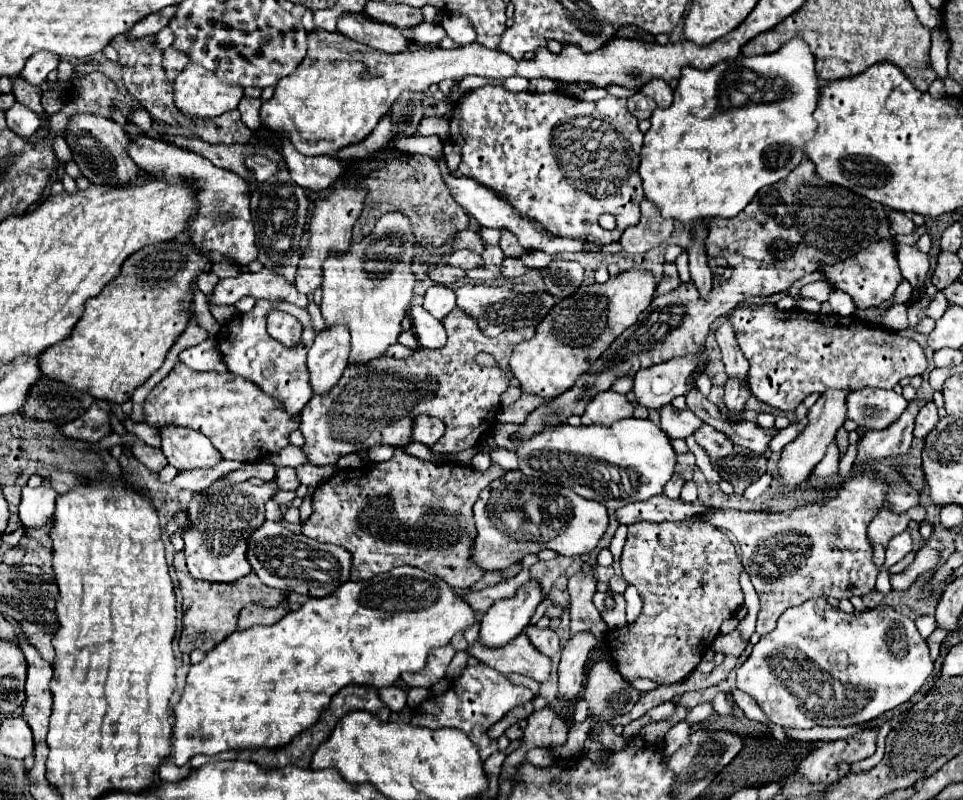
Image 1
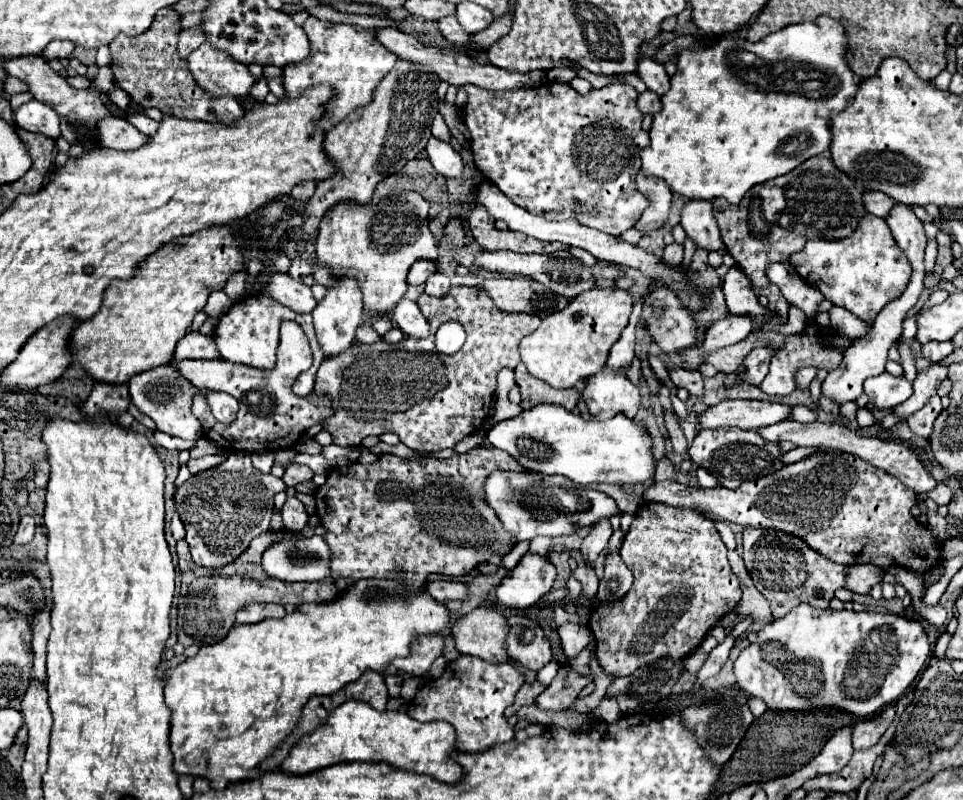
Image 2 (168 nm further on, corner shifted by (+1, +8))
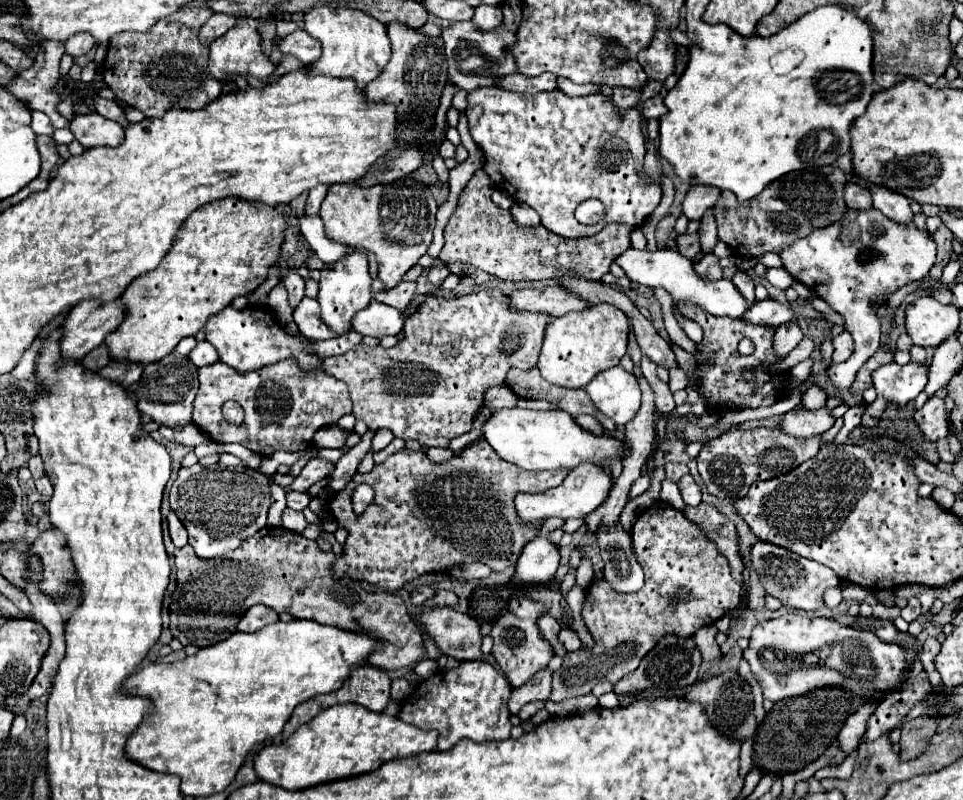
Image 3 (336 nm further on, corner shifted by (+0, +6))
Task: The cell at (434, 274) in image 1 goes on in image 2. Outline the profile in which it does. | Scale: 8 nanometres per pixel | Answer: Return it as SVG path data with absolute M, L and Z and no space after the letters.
M418 260L418 262L414 262L414 266L410 268L406 282L408 282L408 286L424 284L424 282L430 278L430 274L434 274L436 270L438 270L438 268L436 268L430 260Z

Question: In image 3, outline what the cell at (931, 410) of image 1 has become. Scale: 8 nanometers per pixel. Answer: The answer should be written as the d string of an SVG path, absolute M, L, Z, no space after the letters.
M931 396L925 406L915 412L913 420L919 426L921 434L931 442L947 436L947 410L943 400L937 396Z

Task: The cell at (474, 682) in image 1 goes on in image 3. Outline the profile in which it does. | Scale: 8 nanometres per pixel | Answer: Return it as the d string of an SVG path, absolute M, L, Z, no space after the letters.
M483 660L461 662L453 670L439 670L431 678L423 680L413 696L403 702L399 718L407 724L419 726L421 730L437 730L437 750L449 750L463 738L473 742L507 740L511 730L511 714L507 708L511 692L513 686L497 668L493 668L493 664Z

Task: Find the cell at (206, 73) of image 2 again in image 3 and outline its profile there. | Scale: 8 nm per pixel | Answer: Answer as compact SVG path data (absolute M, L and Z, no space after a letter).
M257 20L239 22L227 34L213 40L209 46L209 74L215 76L217 80L225 80L229 76L247 76L247 78L253 76L253 78L259 78L265 82L273 70L275 70L275 66L271 64L269 58L263 56L261 46L259 46Z

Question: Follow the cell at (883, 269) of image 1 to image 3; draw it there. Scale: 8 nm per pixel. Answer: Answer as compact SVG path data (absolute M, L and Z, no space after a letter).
M849 210L841 222L811 232L807 238L793 242L781 254L783 268L813 294L823 298L835 312L845 318L845 330L853 336L855 350L843 364L827 370L837 390L847 390L857 370L877 352L881 344L881 322L871 300L891 296L901 286L927 276L935 264L935 242L915 224L901 226L887 220L879 210Z

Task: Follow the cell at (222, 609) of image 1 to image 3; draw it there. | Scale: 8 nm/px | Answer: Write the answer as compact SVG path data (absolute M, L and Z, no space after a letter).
M265 526L259 530L255 536L247 538L235 552L223 558L215 560L201 560L191 546L177 548L175 552L175 568L177 568L177 588L171 596L171 632L173 636L183 644L195 644L199 648L211 646L215 642L221 642L229 638L237 630L239 618L253 606L253 604L265 604L273 608L277 614L289 612L295 618L309 618L317 620L321 624L331 624L343 630L353 630L359 632L365 630L373 636L379 636L383 640L383 648L373 652L369 656L369 664L385 670L399 670L407 666L415 666L423 654L425 654L425 644L421 630L415 626L407 604L403 602L401 596L389 594L389 592L365 592L357 580L351 578L339 578L335 580L329 574L329 566L335 560L333 550L323 552L315 540L307 540L301 534L289 532L285 528L271 528Z

